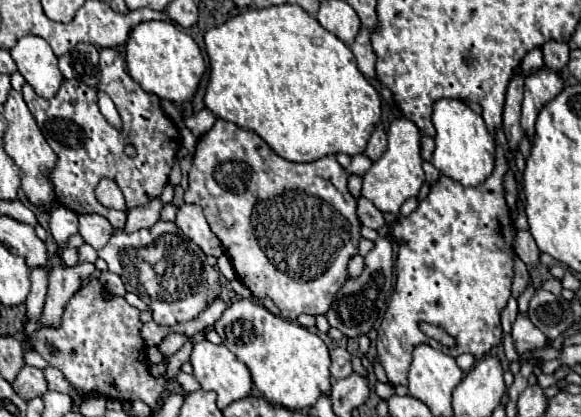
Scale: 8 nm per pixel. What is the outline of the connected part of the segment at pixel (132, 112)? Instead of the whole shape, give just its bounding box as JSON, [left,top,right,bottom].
[23,49,181,229]

